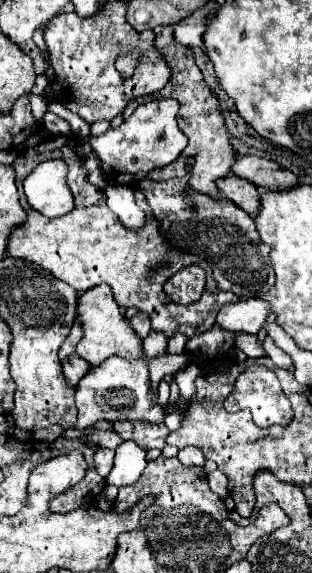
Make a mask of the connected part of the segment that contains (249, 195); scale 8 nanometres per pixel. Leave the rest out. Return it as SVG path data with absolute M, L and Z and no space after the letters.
M230 174L226 178L220 178L220 182L216 182L216 184L226 200L234 202L248 214L256 214L260 210L260 190L256 186L252 186L252 182Z

